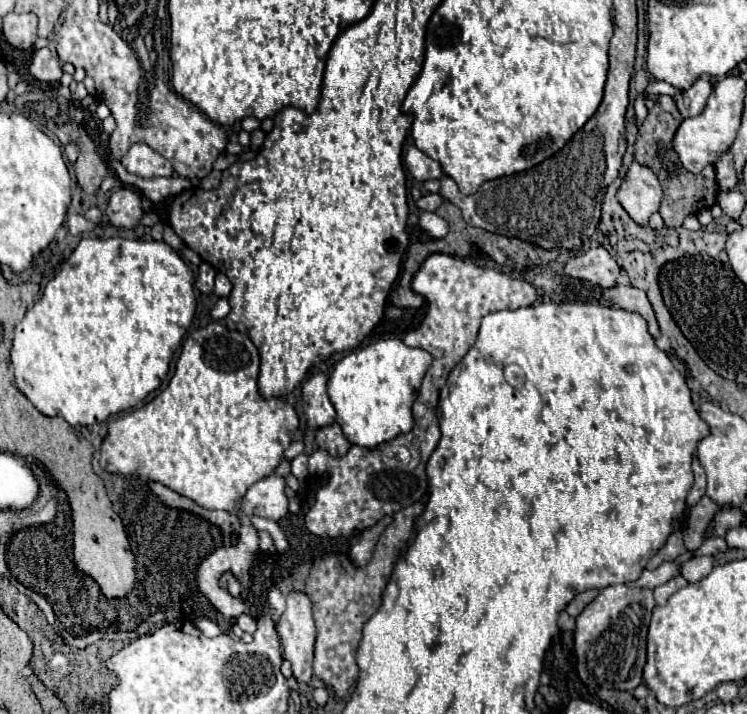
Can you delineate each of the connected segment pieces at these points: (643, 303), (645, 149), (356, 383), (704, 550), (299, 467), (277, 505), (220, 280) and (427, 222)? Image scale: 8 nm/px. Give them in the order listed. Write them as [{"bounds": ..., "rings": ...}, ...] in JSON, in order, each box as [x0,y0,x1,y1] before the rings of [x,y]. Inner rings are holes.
[{"bounds":[602,285,660,337],"rings":[[[616,285],[616,287],[610,287],[610,289],[604,289],[602,291],[602,297],[606,301],[610,301],[612,305],[624,309],[624,311],[630,311],[630,313],[638,313],[646,319],[648,323],[648,331],[652,337],[658,337],[660,335],[660,329],[656,325],[656,317],[654,317],[654,311],[650,307],[650,301],[646,297],[644,291],[636,289],[636,287],[626,287],[626,285]]]},{"bounds":[634,95,718,227],"rings":[[[662,95],[660,101],[656,101],[654,109],[648,111],[648,117],[644,121],[644,125],[640,125],[640,131],[636,135],[636,145],[634,145],[634,159],[640,163],[640,165],[646,165],[654,171],[654,175],[658,177],[660,185],[662,185],[662,191],[664,191],[664,199],[662,199],[662,205],[660,205],[660,215],[664,219],[664,225],[666,227],[676,227],[676,225],[682,225],[682,219],[690,213],[696,213],[700,209],[706,209],[706,207],[712,207],[716,203],[716,197],[718,197],[718,185],[716,185],[716,177],[714,173],[712,175],[692,175],[690,171],[686,171],[674,149],[672,149],[672,137],[678,129],[678,125],[682,123],[682,115],[674,103],[674,99],[668,99],[666,95]],[[710,179],[710,199],[706,195],[708,183]]]},{"bounds":[328,339,432,449],"rings":[[[400,339],[376,341],[364,349],[352,351],[336,363],[328,379],[328,395],[344,437],[354,445],[374,449],[396,435],[408,433],[414,425],[412,403],[430,363],[432,355],[428,351],[412,349]]]},{"bounds":[694,537,726,555],"rings":[[[710,537],[710,539],[706,539],[704,541],[704,545],[700,547],[700,549],[696,549],[694,553],[696,555],[714,555],[714,553],[718,553],[718,551],[726,551],[726,541],[724,541],[724,537]]]},{"bounds":[291,453,308,478],"rings":[[[302,453],[291,461],[291,473],[298,478],[305,478],[307,470],[308,455]]]},{"bounds":[242,475,288,521],"rings":[[[268,475],[254,483],[242,497],[242,509],[246,515],[258,515],[280,521],[288,513],[288,499],[284,495],[286,479]]]},{"bounds":[214,273,232,297],"rings":[[[218,273],[216,275],[216,287],[214,287],[214,293],[218,297],[228,297],[230,295],[230,289],[232,289],[232,283],[228,281],[228,277],[224,273]]]},{"bounds":[420,213,448,239],"rings":[[[422,213],[420,215],[420,225],[422,225],[424,231],[428,231],[436,239],[440,239],[448,233],[448,223],[442,217],[438,217],[436,213]]]}]

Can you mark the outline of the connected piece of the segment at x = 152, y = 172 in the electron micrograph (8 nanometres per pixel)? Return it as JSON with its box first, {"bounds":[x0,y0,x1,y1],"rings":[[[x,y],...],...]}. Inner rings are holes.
{"bounds":[122,143,174,179],"rings":[[[134,143],[124,155],[122,165],[128,173],[134,173],[144,179],[174,175],[172,163],[168,163],[168,159],[164,159],[162,155],[158,155],[154,149],[150,149],[144,143]]]}

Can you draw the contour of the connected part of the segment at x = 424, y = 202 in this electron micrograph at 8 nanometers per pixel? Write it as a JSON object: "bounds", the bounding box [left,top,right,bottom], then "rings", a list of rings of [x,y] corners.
{"bounds":[416,193,442,211],"rings":[[[428,193],[428,195],[424,195],[424,197],[420,197],[416,201],[416,205],[418,205],[420,211],[436,211],[440,203],[442,203],[442,197],[434,195],[434,193]]]}

